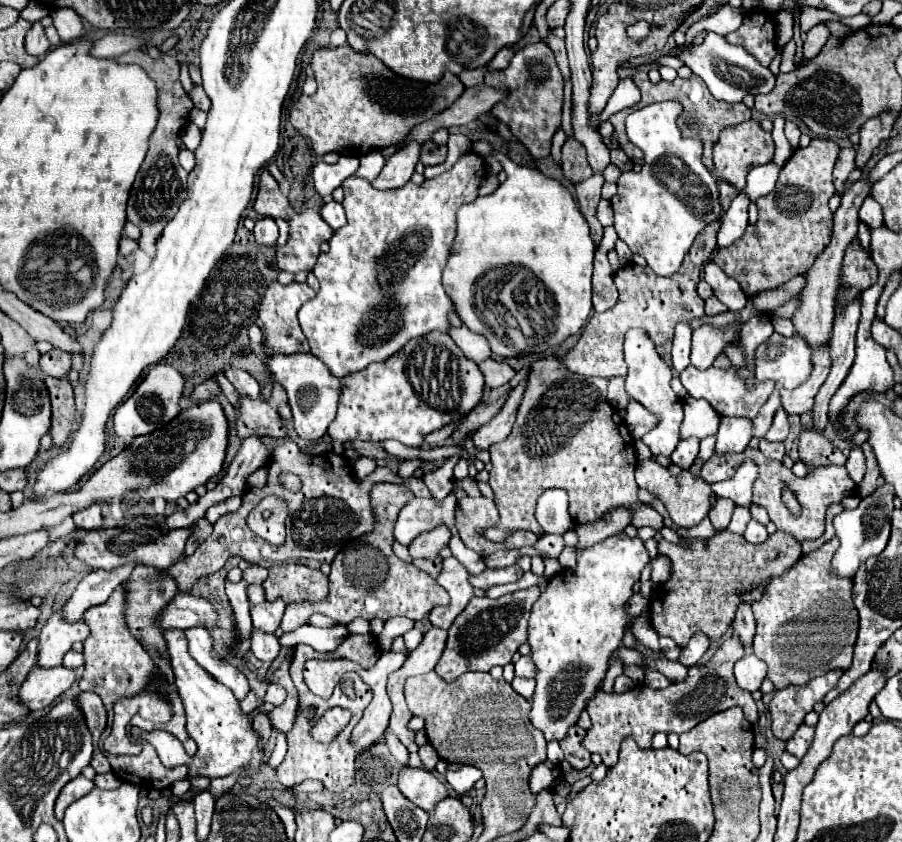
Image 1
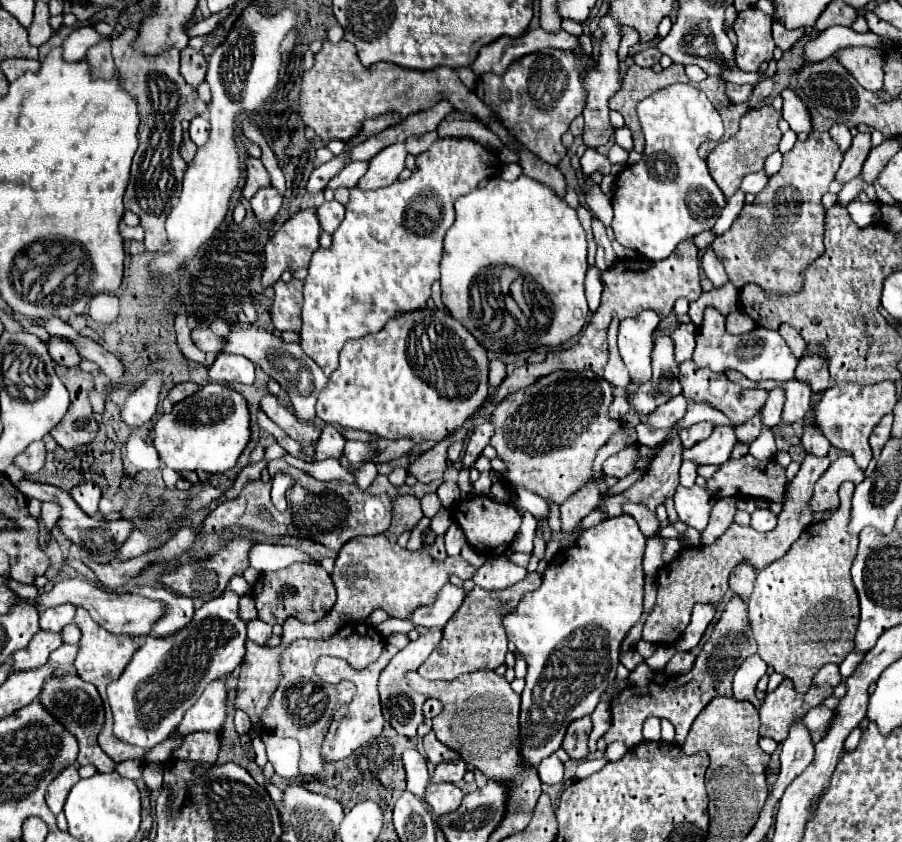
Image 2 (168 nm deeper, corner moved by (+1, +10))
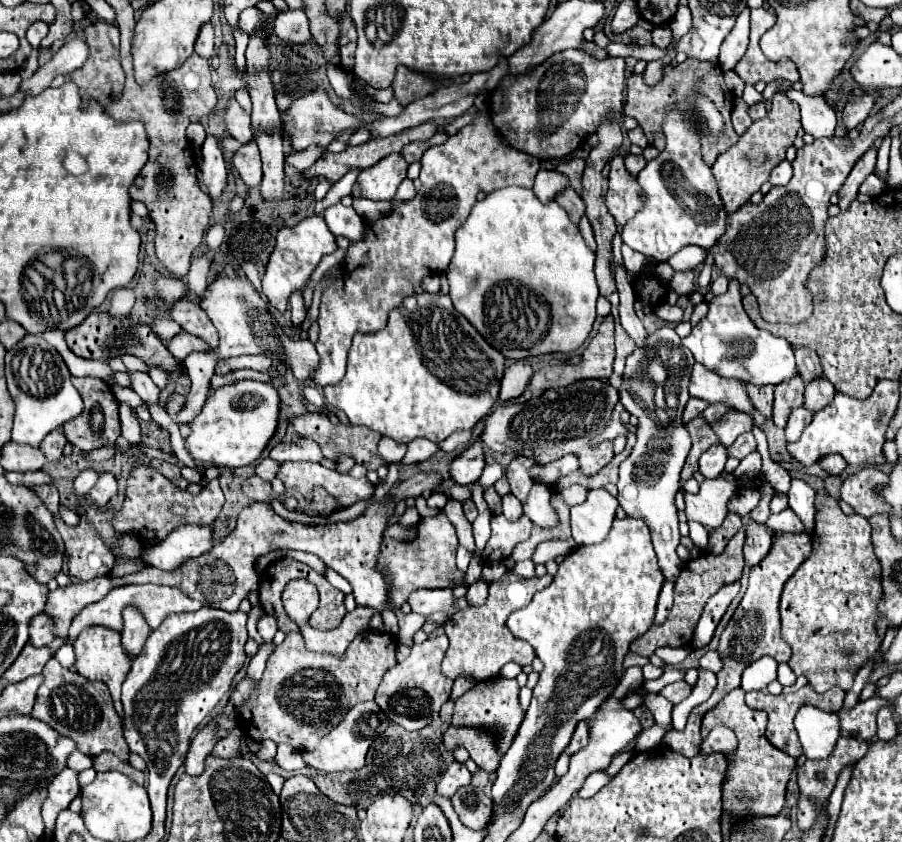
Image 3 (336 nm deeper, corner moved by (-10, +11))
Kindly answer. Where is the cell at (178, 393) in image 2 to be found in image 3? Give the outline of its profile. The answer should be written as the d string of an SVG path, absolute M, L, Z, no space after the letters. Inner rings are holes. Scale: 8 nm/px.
M172 393L172 395L168 397L168 401L166 401L166 411L168 411L168 415L176 415L176 413L182 409L184 401L186 401L186 397L184 397L184 395Z

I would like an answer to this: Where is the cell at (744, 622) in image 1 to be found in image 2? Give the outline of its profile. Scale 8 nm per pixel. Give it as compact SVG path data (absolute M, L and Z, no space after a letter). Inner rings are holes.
M745 562L745 564L739 564L735 568L735 572L731 574L729 588L731 588L731 592L735 596L747 600L751 596L751 592L753 592L753 580L755 580L755 568L747 566L747 562Z

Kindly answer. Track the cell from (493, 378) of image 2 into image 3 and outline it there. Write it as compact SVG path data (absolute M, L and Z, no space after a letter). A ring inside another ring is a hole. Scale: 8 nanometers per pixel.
M516 361L514 365L506 367L502 387L500 387L500 401L506 403L506 401L520 397L526 391L532 375L534 375L532 367L528 363L522 363L522 361Z

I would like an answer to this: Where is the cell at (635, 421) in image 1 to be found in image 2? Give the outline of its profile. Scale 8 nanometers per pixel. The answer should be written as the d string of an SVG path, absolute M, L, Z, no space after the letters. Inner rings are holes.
M683 394L669 398L665 404L657 406L651 414L643 416L641 422L653 426L653 428L671 428L675 422L679 422L685 416L687 410L687 398Z

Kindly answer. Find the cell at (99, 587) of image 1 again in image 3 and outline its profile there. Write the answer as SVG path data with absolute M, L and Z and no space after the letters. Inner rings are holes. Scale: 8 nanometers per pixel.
M40 613L40 615L34 615L32 619L30 619L30 643L34 645L34 647L44 647L44 645L48 645L52 639L54 639L54 635L52 635L52 629L54 629L54 623L44 615L44 613Z

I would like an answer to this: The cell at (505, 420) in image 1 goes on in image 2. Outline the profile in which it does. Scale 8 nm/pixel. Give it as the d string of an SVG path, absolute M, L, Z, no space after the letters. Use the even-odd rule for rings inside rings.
M485 422L473 430L469 444L467 444L467 450L465 450L465 456L463 456L463 468L469 468L475 464L475 460L481 456L481 450L489 444L493 434L495 434L493 422Z

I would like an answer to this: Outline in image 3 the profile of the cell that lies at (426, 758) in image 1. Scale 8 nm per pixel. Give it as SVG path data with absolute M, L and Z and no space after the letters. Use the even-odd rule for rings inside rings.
M450 725L444 733L444 745L448 751L452 751L456 745L466 747L472 761L488 773L494 773L498 769L500 753L496 747L496 735L490 729Z

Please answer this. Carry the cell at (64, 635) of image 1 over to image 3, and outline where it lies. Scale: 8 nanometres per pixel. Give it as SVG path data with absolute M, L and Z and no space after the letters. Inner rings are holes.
M30 643L22 649L22 653L18 655L18 661L14 661L14 665L2 675L4 681L8 683L18 683L26 677L32 677L32 675L38 675L42 673L46 661L50 659L50 651L48 647L42 647L42 649L34 649Z

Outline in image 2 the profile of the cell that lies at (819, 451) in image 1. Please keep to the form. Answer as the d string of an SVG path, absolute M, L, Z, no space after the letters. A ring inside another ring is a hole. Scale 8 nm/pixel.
M805 452L797 476L787 486L783 510L777 516L775 530L761 534L749 526L739 526L733 522L727 528L727 532L711 546L687 546L679 552L679 556L675 558L675 562L671 562L671 566L663 566L657 572L657 602L645 620L643 638L653 644L663 642L663 646L675 644L685 632L691 618L691 610L697 602L713 606L723 602L723 596L729 588L727 586L729 574L735 570L739 562L749 562L753 568L759 570L763 566L769 566L773 560L781 558L791 548L791 544L801 536L801 532L811 524L811 510L807 510L807 502L811 500L813 484L819 480L819 474L823 474L823 470L827 470L829 464L831 464L829 456L815 456Z

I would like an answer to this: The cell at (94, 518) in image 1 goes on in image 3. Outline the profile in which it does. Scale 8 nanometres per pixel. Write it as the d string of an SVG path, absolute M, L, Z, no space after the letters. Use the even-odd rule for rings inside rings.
M102 473L100 479L96 481L96 485L92 487L90 491L90 499L98 505L98 507L104 507L118 491L118 485L116 485L116 479L112 473Z

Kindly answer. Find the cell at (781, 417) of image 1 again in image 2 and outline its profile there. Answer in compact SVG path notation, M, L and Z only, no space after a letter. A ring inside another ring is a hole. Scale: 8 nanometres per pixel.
M773 388L769 392L769 398L763 406L763 426L767 428L775 428L781 422L781 412L783 412L783 402L785 402L785 394L781 388Z

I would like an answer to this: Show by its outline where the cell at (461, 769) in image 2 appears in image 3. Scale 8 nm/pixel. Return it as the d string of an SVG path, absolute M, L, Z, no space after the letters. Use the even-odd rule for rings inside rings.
M454 761L454 763L448 767L448 771L442 775L442 779L438 781L436 793L450 799L450 797L456 795L456 791L458 791L460 787L464 787L464 785L470 785L470 771L468 771L462 763Z

